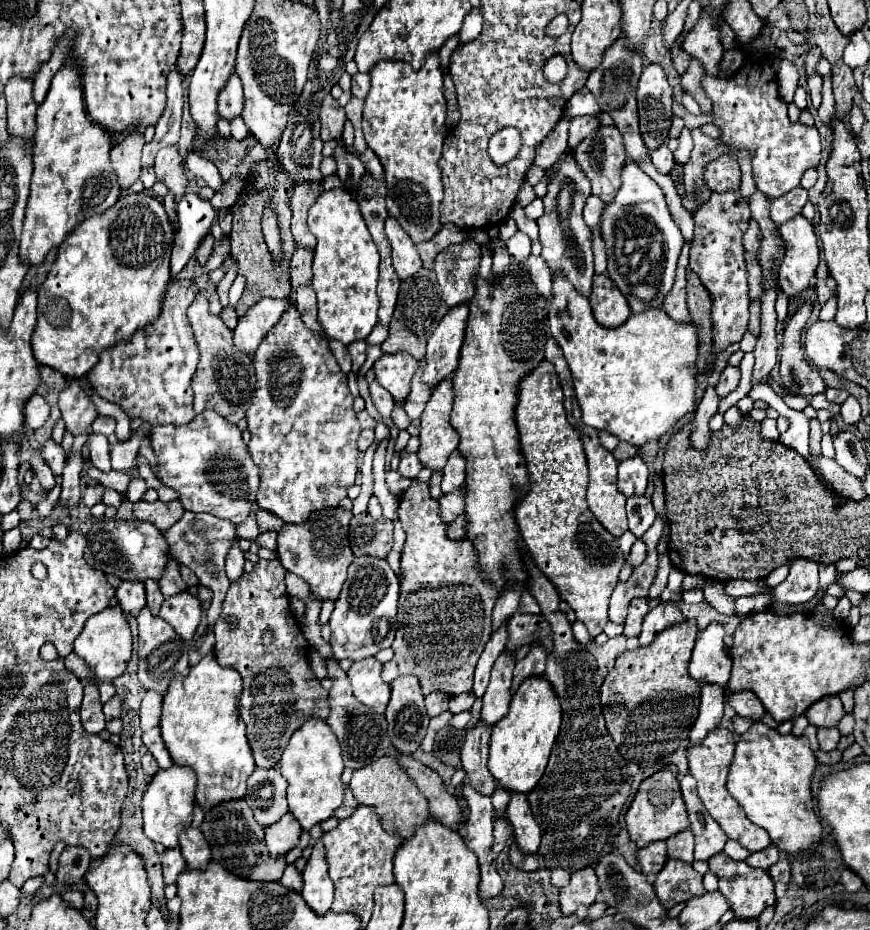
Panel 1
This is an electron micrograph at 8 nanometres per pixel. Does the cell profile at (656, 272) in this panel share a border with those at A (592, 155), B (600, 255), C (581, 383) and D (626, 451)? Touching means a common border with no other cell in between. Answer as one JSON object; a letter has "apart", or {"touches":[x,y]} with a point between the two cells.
{"A":{"touches":[620,184]},"B":{"touches":[605,248]},"C":{"touches":[646,310]},"D":"apart"}

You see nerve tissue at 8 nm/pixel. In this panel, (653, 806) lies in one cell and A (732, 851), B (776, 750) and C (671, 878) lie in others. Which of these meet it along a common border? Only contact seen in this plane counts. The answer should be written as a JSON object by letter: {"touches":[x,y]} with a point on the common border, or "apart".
{"A":"apart","B":"apart","C":"apart"}

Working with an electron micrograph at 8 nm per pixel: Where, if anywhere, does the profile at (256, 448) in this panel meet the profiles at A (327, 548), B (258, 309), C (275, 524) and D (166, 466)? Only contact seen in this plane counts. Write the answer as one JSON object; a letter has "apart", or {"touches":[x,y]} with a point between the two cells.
{"A":{"touches":[311,515]},"B":{"touches":[272,326]},"C":{"touches":[273,514]},"D":{"touches":[258,471]}}

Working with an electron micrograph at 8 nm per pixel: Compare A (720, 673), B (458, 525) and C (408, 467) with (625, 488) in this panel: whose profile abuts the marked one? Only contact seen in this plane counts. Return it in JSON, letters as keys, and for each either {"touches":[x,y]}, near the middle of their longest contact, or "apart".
{"A":"apart","B":"apart","C":"apart"}

